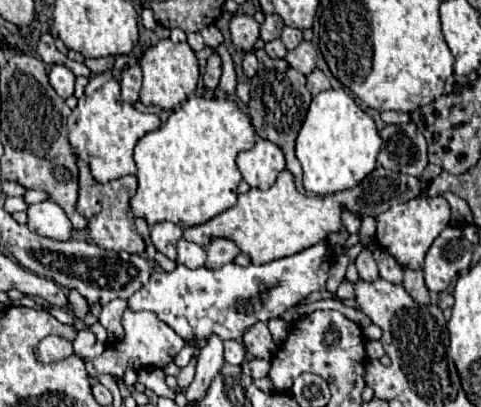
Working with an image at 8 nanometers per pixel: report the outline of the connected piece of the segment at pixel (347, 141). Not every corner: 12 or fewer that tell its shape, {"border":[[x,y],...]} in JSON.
{"border":[[345,90],[313,98],[295,142],[321,196],[375,170],[375,122]]}

